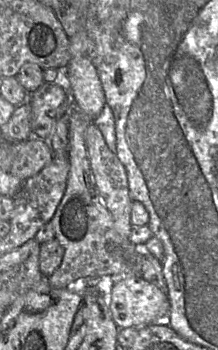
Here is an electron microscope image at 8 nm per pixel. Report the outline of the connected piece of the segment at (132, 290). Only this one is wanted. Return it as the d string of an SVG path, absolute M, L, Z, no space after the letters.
M140 275L114 280L109 286L108 302L120 329L166 322L170 309L167 293Z

